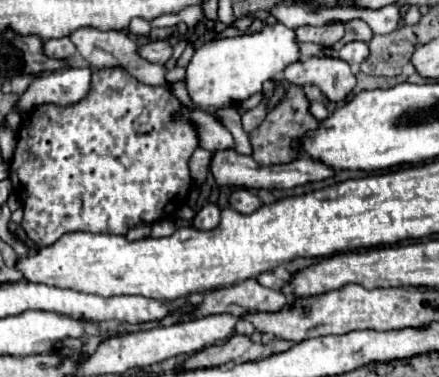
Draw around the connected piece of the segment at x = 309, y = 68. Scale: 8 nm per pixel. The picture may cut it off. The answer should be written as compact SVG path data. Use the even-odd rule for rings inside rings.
M309 57L307 61L297 61L283 71L283 79L293 85L311 83L331 101L343 101L355 87L355 75L349 65L341 59L329 57Z

